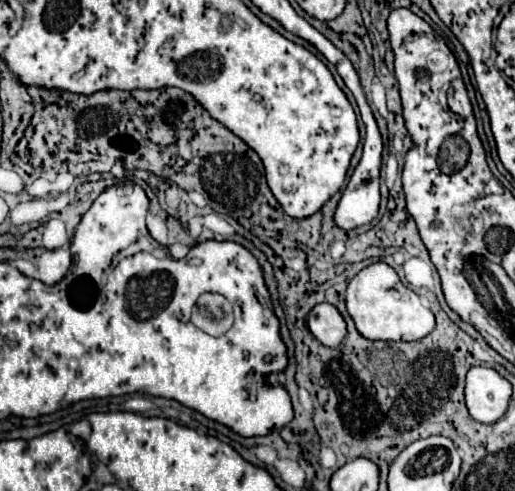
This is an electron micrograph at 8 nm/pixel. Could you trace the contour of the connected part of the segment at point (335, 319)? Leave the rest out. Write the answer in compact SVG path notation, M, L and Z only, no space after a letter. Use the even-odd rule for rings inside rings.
M319 303L309 313L309 329L327 347L337 347L347 335L347 323L331 303Z

